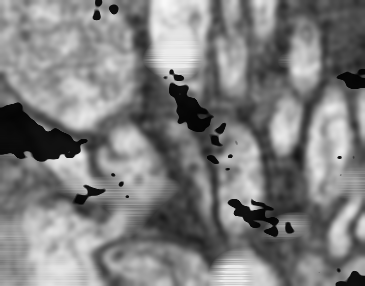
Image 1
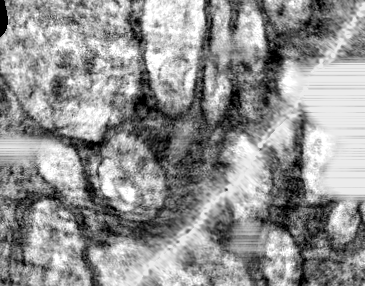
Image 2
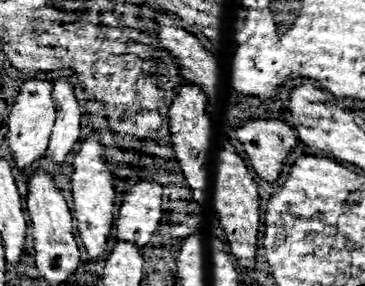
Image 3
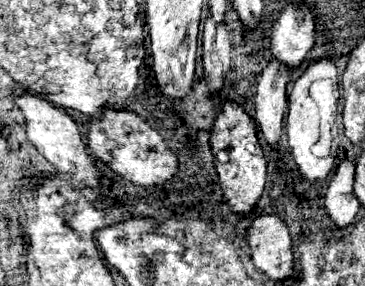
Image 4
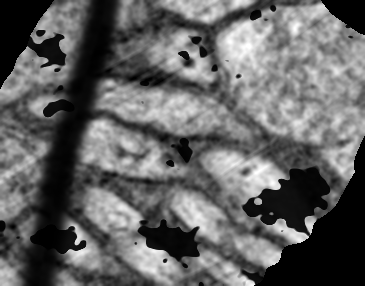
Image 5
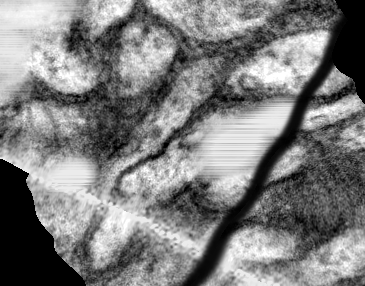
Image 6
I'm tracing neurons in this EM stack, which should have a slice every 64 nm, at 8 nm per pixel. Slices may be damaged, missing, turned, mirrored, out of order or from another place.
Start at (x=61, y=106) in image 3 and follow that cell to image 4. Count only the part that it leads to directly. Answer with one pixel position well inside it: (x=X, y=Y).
(x=341, y=201)

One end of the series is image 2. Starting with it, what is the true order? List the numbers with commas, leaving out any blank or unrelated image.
2, 4, 1, 6, 5, 3

